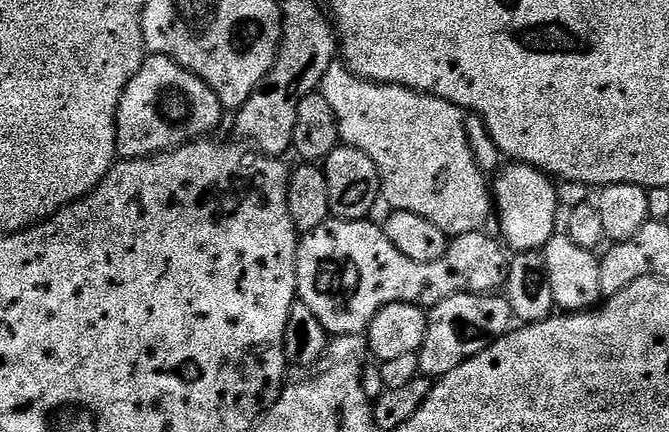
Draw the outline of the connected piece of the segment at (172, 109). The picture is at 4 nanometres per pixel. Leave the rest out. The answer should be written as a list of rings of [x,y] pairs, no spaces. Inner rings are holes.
[[[149,55],[144,64],[130,78],[126,90],[120,99],[116,115],[116,151],[125,160],[143,160],[156,156],[160,152],[173,152],[193,140],[202,140],[213,135],[212,132],[226,115],[226,109],[220,102],[218,94],[202,78],[186,70],[168,56]]]

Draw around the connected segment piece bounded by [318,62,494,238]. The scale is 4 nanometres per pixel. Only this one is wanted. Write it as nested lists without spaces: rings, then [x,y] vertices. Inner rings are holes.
[[[340,62],[332,64],[330,70],[326,70],[318,92],[319,95],[326,98],[326,102],[330,102],[330,107],[334,110],[341,141],[349,148],[358,148],[365,152],[374,164],[378,166],[382,185],[382,196],[386,204],[388,200],[389,209],[397,212],[418,214],[422,218],[426,218],[426,222],[434,222],[434,226],[438,226],[450,238],[481,231],[481,229],[485,227],[484,223],[486,223],[491,216],[493,219],[494,196],[490,191],[490,180],[484,177],[487,176],[485,169],[481,168],[480,162],[476,158],[473,141],[468,138],[468,121],[464,109],[458,107],[457,104],[451,104],[449,100],[443,100],[437,96],[428,96],[424,92],[417,92],[414,88],[403,88],[397,84],[374,84],[372,81],[364,80],[356,75],[351,68]]]

